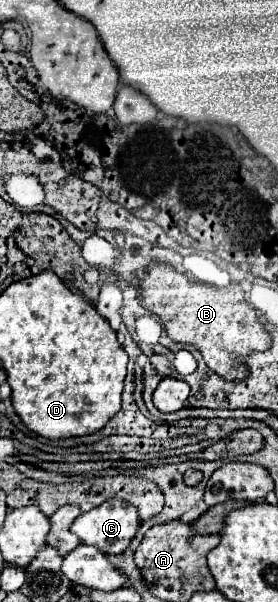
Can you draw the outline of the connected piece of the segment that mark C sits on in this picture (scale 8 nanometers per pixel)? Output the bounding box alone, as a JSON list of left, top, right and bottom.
[70,500,138,556]

